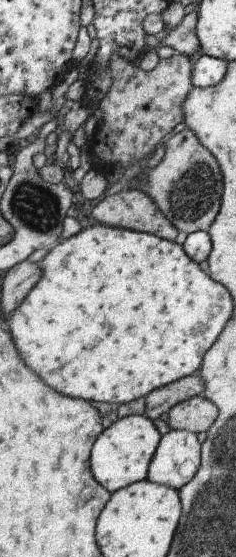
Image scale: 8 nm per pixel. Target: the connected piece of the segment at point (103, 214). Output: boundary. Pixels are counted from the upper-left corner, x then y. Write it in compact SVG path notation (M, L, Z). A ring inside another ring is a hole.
M121 190L90 208L91 216L109 228L125 228L173 242L179 232L141 190Z

